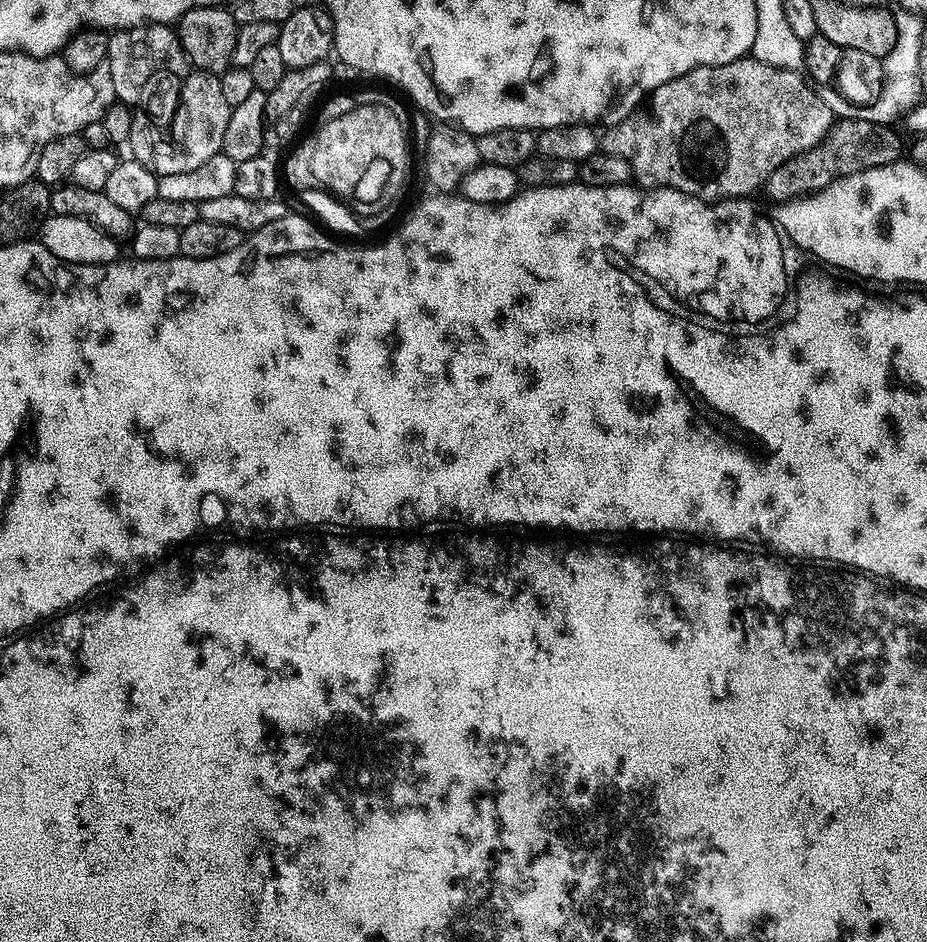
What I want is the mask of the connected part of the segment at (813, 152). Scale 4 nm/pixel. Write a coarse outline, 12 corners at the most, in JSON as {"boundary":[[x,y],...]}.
{"boundary":[[837,119],[778,166],[762,192],[783,206],[901,159],[900,136]]}

